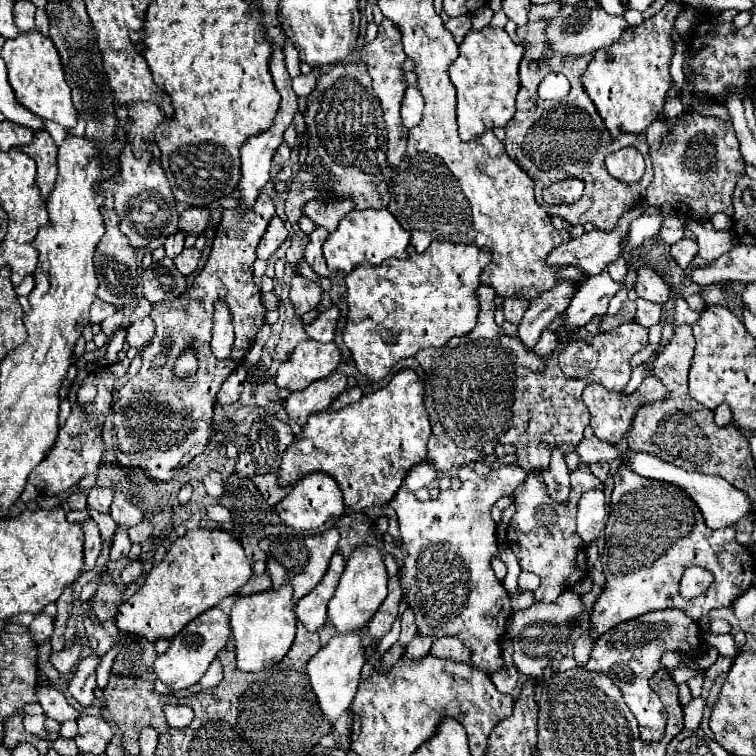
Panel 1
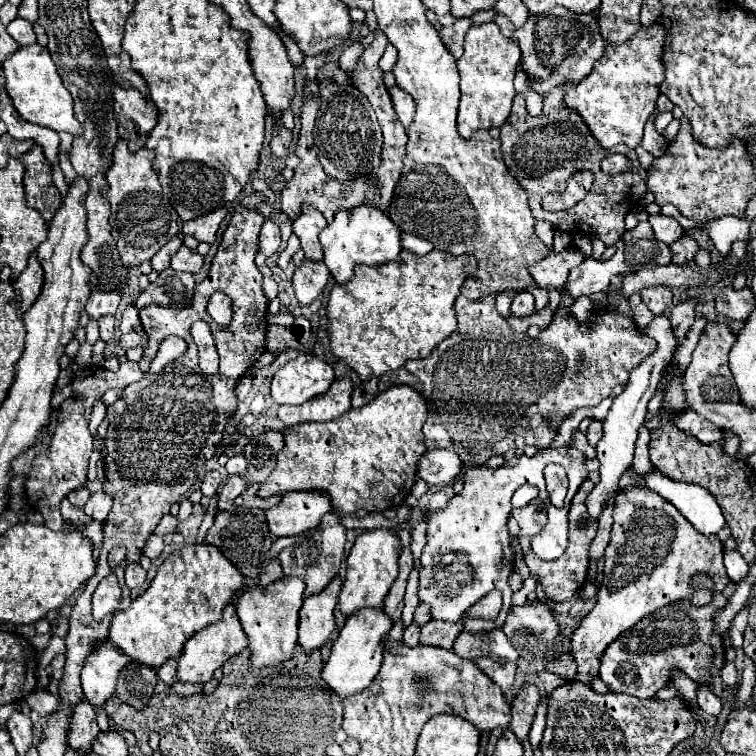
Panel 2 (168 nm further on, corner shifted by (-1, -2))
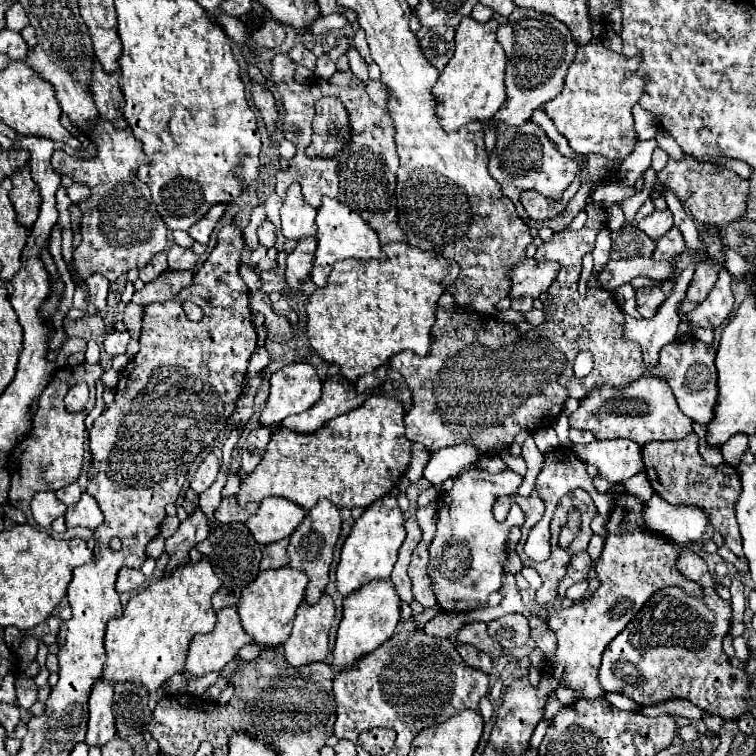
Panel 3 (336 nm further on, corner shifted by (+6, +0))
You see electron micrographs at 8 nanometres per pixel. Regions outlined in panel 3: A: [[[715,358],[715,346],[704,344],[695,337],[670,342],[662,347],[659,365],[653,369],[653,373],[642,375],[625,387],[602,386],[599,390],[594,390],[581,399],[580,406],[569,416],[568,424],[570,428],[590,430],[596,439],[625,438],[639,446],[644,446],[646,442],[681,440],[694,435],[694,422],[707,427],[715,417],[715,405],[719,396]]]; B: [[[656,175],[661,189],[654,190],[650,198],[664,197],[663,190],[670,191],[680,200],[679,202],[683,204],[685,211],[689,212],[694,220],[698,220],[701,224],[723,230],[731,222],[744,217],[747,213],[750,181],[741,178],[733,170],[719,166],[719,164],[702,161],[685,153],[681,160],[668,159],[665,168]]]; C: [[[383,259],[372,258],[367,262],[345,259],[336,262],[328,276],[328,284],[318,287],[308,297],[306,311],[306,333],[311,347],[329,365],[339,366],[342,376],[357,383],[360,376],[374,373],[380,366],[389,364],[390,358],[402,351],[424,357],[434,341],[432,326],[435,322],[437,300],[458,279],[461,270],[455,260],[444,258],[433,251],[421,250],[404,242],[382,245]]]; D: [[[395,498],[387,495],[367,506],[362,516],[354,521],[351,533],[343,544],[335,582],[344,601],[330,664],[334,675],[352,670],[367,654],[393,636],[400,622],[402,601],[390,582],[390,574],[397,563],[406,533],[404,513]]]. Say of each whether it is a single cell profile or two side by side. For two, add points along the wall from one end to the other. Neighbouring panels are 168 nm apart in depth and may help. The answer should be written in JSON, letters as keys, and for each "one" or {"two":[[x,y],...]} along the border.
{"A":{"two":[[650,376],[661,377],[665,380],[675,398],[676,404],[693,422]]},"B":"one","C":"one","D":{"two":[[389,579],[371,581],[344,597]]}}

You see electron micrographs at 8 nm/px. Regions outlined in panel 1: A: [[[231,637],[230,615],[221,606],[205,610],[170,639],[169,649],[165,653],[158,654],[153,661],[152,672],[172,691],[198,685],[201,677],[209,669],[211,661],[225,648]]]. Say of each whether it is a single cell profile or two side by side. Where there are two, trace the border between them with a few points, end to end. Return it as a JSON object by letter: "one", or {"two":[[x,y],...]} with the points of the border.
{"A":"one"}

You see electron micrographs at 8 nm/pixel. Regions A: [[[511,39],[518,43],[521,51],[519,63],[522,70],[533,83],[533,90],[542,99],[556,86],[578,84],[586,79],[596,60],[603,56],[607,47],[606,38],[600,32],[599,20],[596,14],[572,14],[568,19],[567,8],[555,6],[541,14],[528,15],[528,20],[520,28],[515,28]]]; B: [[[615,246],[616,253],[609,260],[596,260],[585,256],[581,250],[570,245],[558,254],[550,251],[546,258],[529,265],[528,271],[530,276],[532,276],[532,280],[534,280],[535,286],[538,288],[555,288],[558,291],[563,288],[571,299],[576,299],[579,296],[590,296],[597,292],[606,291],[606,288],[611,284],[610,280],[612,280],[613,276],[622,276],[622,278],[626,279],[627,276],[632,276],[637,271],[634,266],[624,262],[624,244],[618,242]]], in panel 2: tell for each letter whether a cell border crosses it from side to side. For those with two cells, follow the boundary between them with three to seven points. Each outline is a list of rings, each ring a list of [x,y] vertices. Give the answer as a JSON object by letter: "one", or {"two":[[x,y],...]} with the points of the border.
{"A":"one","B":{"two":[[587,257],[568,272],[563,288]]}}

